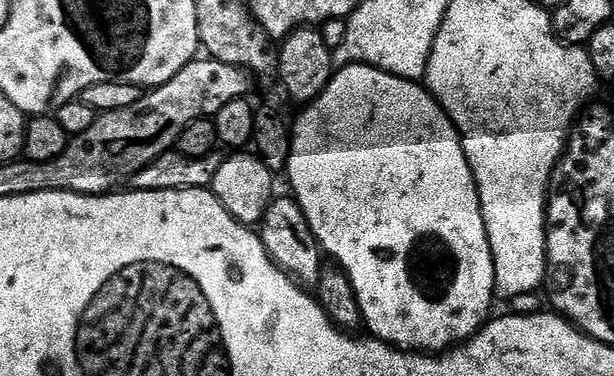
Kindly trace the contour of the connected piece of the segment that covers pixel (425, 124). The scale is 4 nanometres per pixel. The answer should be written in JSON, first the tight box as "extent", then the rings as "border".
{"extent":[287,63,495,353],"border":[[[354,63],[340,68],[327,89],[323,89],[321,96],[302,111],[305,112],[298,117],[297,124],[292,124],[289,140],[287,176],[289,175],[289,187],[293,190],[290,192],[303,209],[311,233],[315,233],[322,252],[351,277],[361,318],[367,331],[369,327],[368,334],[374,339],[390,343],[392,347],[418,353],[440,353],[472,339],[485,326],[491,315],[489,310],[493,307],[493,299],[495,300],[495,265],[491,257],[491,245],[483,221],[475,177],[463,153],[457,127],[449,120],[445,110],[420,82],[400,79],[377,67],[366,67],[364,63]]]}

